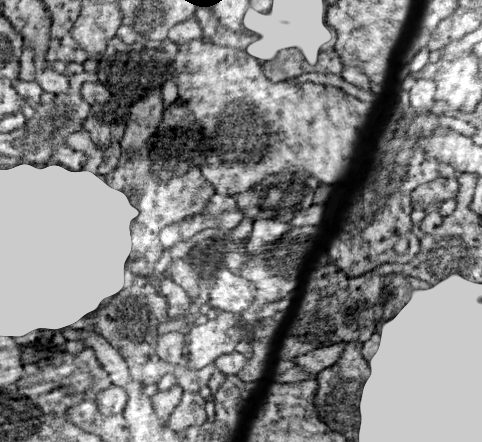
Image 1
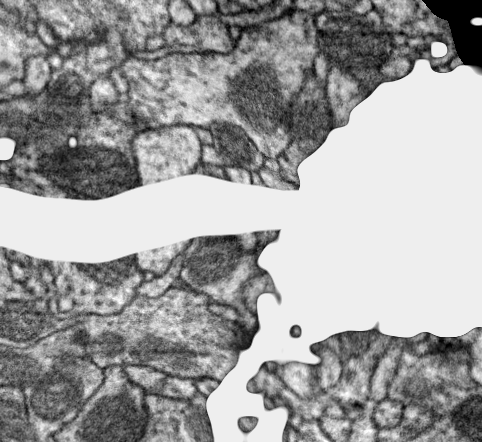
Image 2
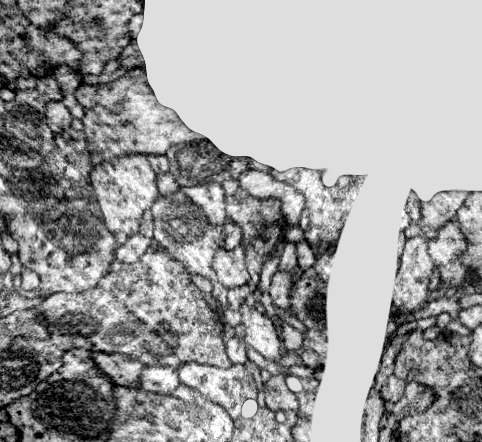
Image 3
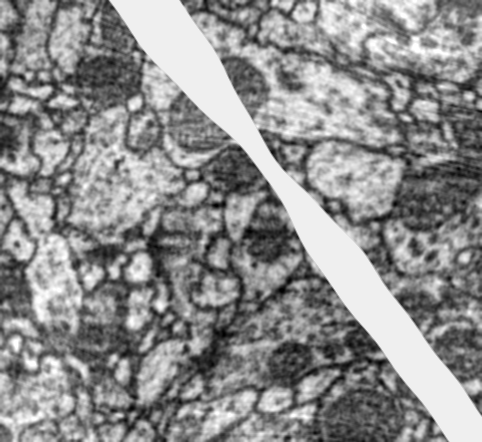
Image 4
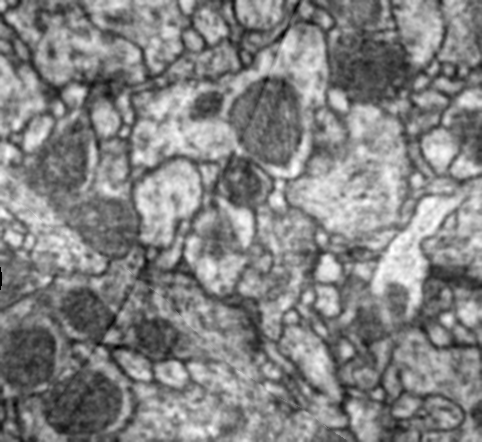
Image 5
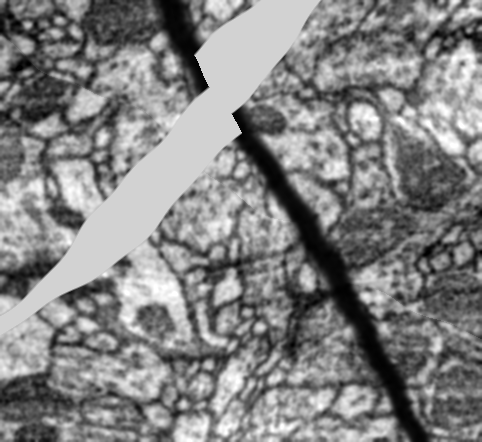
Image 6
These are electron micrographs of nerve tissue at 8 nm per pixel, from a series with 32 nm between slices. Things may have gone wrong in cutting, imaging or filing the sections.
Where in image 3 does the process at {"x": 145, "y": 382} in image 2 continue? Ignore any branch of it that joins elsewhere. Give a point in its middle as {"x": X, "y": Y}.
{"x": 124, "y": 369}

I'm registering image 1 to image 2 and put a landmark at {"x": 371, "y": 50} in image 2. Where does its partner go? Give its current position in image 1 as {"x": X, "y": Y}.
{"x": 119, "y": 79}

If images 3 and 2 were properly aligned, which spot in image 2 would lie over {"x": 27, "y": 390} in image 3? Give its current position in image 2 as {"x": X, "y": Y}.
{"x": 74, "y": 413}

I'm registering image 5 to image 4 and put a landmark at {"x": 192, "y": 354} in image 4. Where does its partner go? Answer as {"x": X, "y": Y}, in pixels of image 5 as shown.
{"x": 276, "y": 339}

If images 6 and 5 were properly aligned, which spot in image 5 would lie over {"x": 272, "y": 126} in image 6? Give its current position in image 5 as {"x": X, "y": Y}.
{"x": 199, "y": 114}

